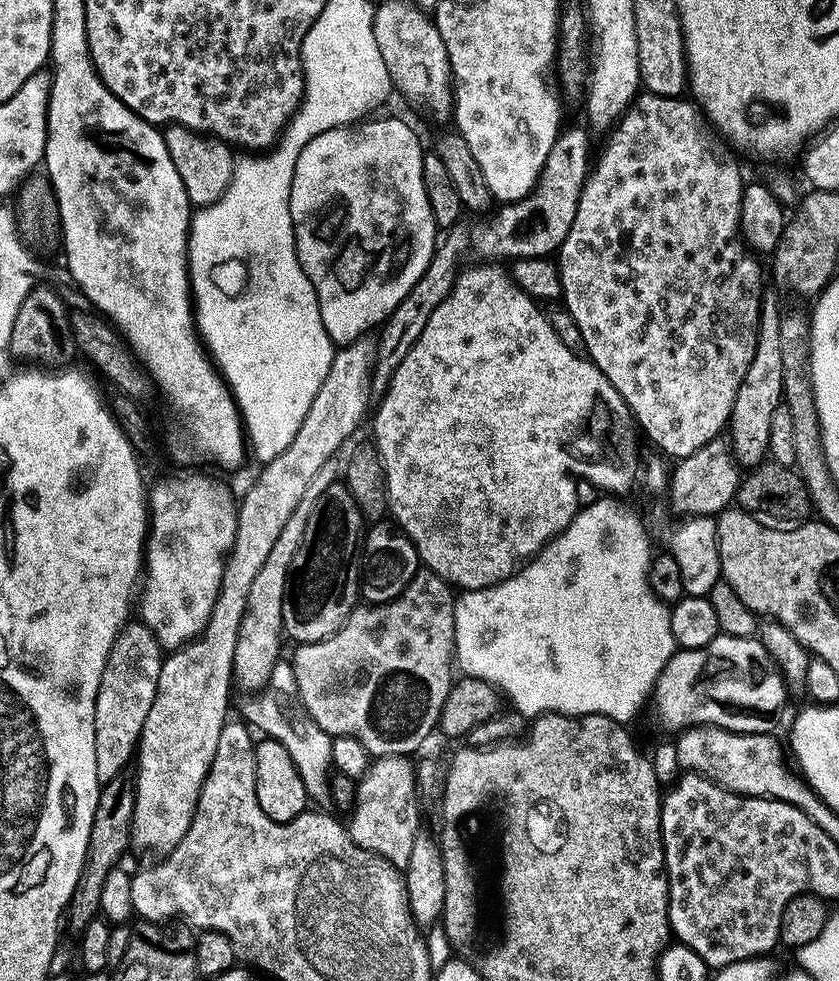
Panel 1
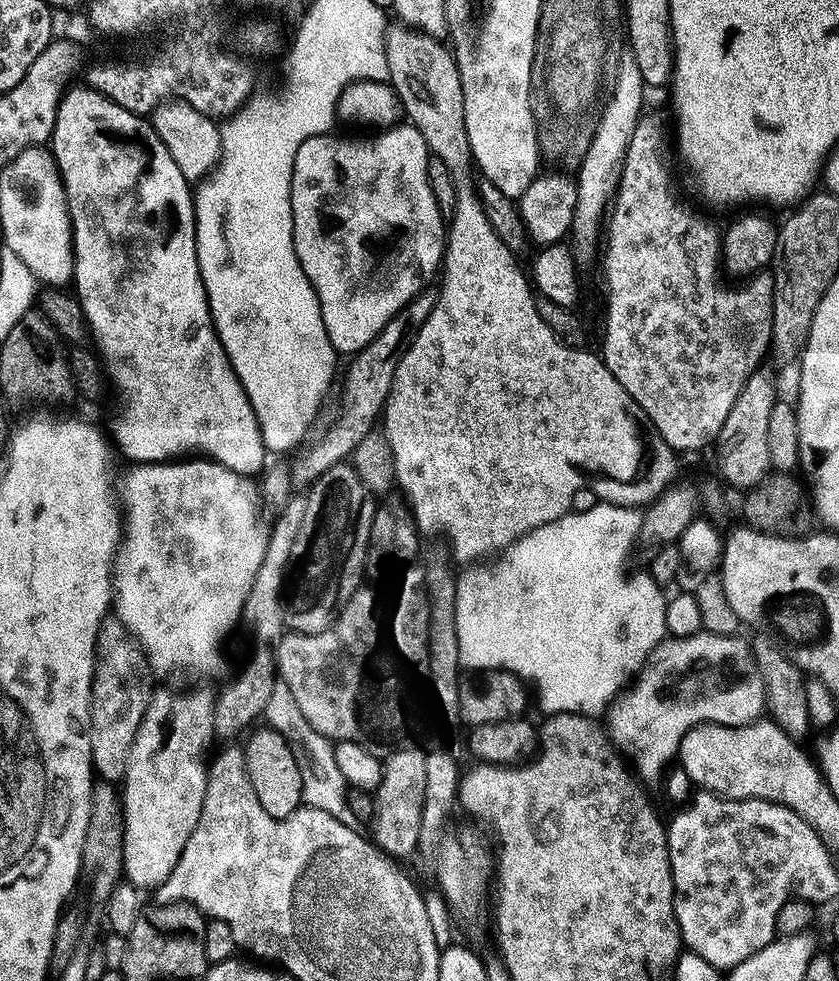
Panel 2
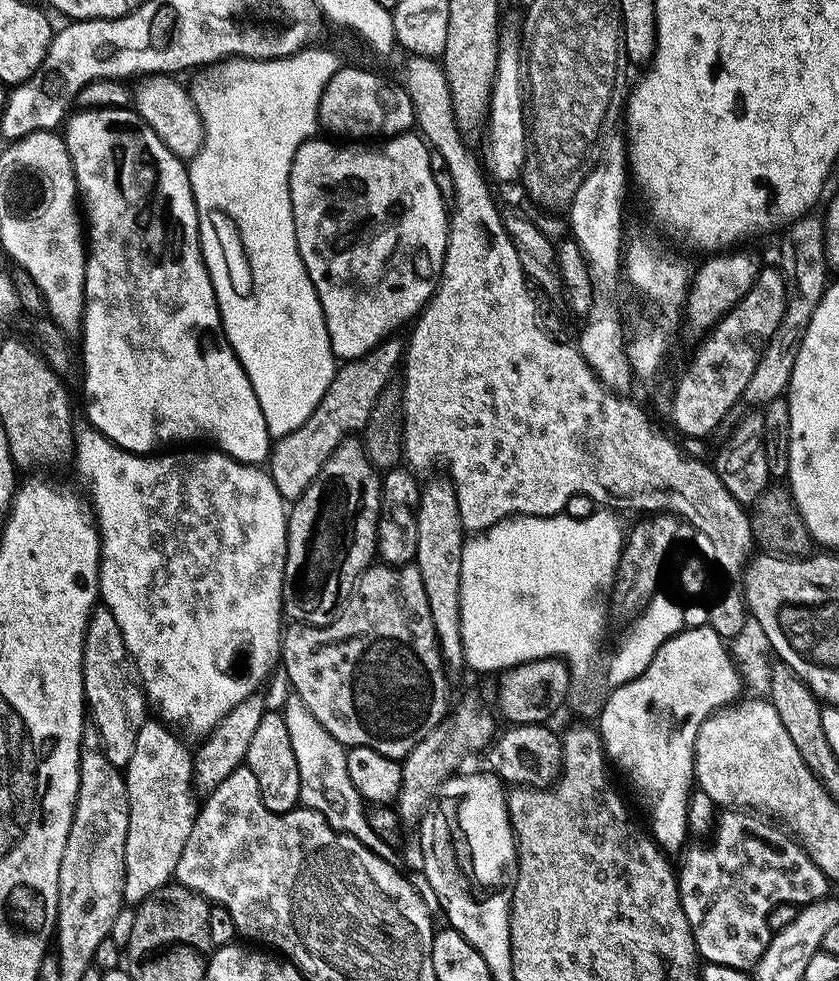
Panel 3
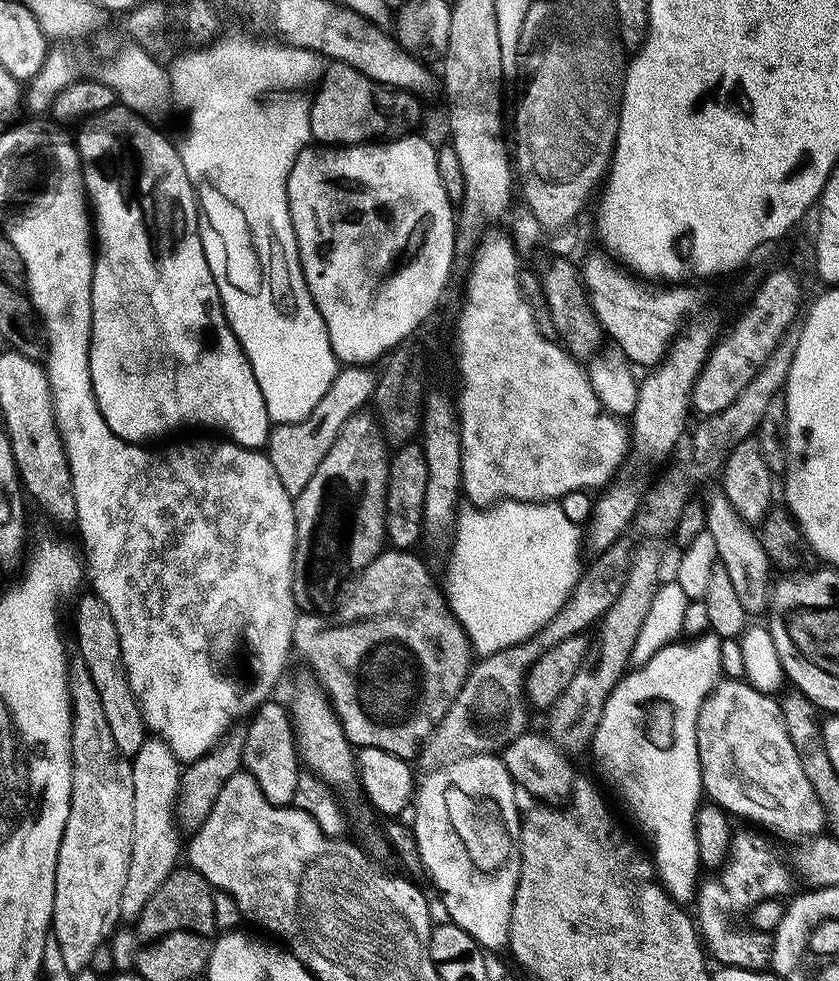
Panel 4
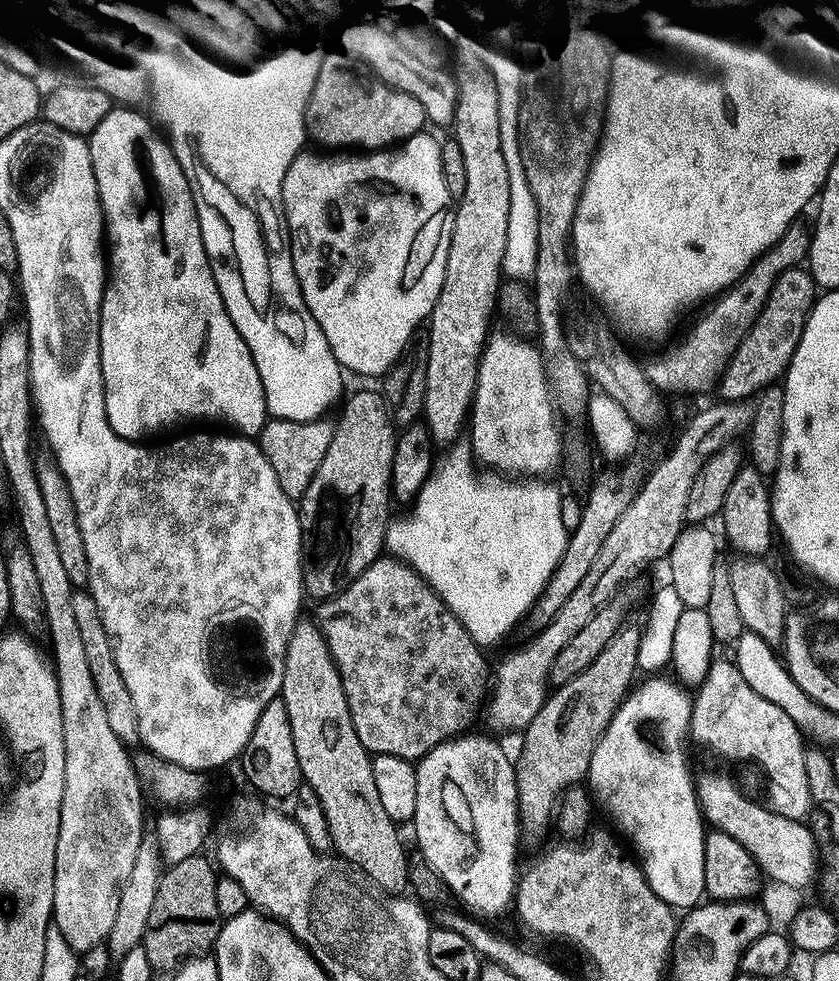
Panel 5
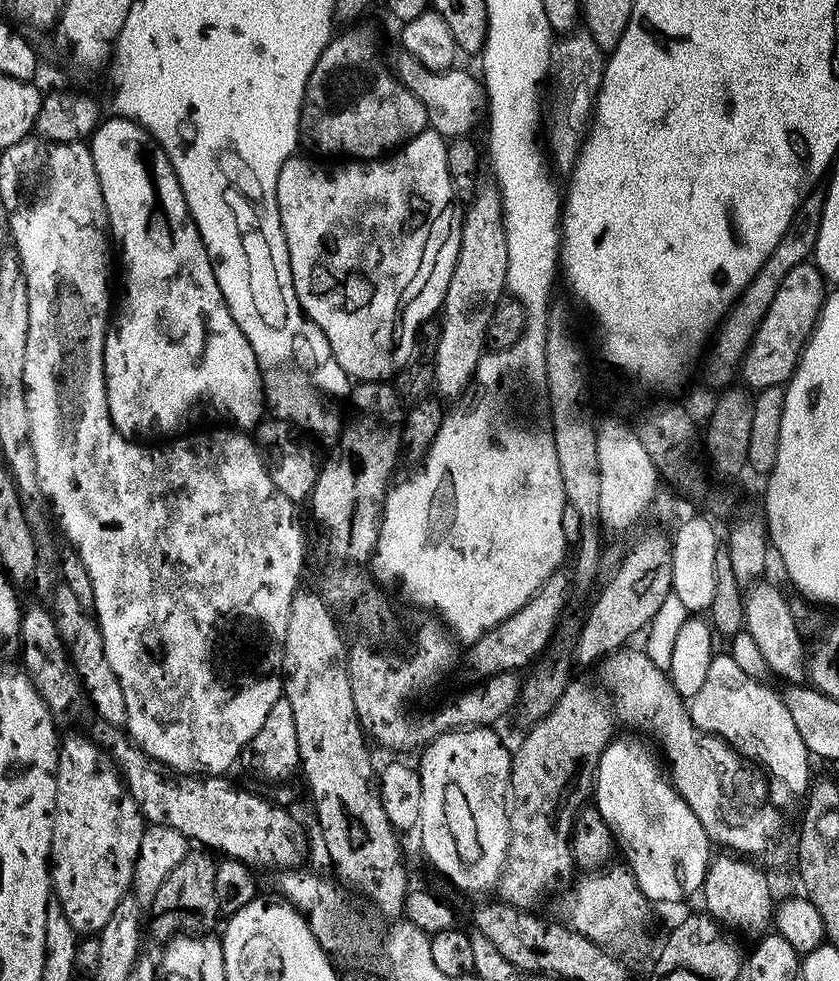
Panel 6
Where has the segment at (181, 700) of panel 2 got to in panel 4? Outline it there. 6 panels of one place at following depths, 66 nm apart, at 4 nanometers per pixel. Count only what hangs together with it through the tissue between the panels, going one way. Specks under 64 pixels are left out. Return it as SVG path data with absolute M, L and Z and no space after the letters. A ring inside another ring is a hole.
M155 738L145 739L142 750L138 750L136 756L131 757L131 766L134 776L134 832L133 852L130 854L130 868L123 887L120 919L124 922L134 922L142 914L142 906L150 902L150 897L166 882L167 878L177 867L176 859L182 856L181 833L176 822L176 798L180 794L181 761Z

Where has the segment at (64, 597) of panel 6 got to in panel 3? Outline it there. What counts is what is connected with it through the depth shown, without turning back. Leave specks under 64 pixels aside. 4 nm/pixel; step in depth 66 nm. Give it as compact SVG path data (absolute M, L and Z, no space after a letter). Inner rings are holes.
M97 606L86 626L84 639L84 703L90 713L91 723L100 736L100 746L114 765L121 770L134 758L134 742L138 742L138 730L142 730L150 716L150 705L144 695L144 686L128 655L122 630L114 622L109 608Z

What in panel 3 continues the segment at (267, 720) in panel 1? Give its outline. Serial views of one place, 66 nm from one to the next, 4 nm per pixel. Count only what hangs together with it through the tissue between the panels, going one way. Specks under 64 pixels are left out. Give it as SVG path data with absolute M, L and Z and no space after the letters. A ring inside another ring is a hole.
M289 693L282 705L286 730L289 731L290 746L293 747L294 758L298 763L299 805L322 814L332 829L340 833L350 833L352 837L362 842L367 849L373 850L384 861L395 869L402 870L405 865L402 852L384 842L368 822L366 802L352 784L347 768L347 749L338 743L334 737L307 710L303 700L295 693Z

